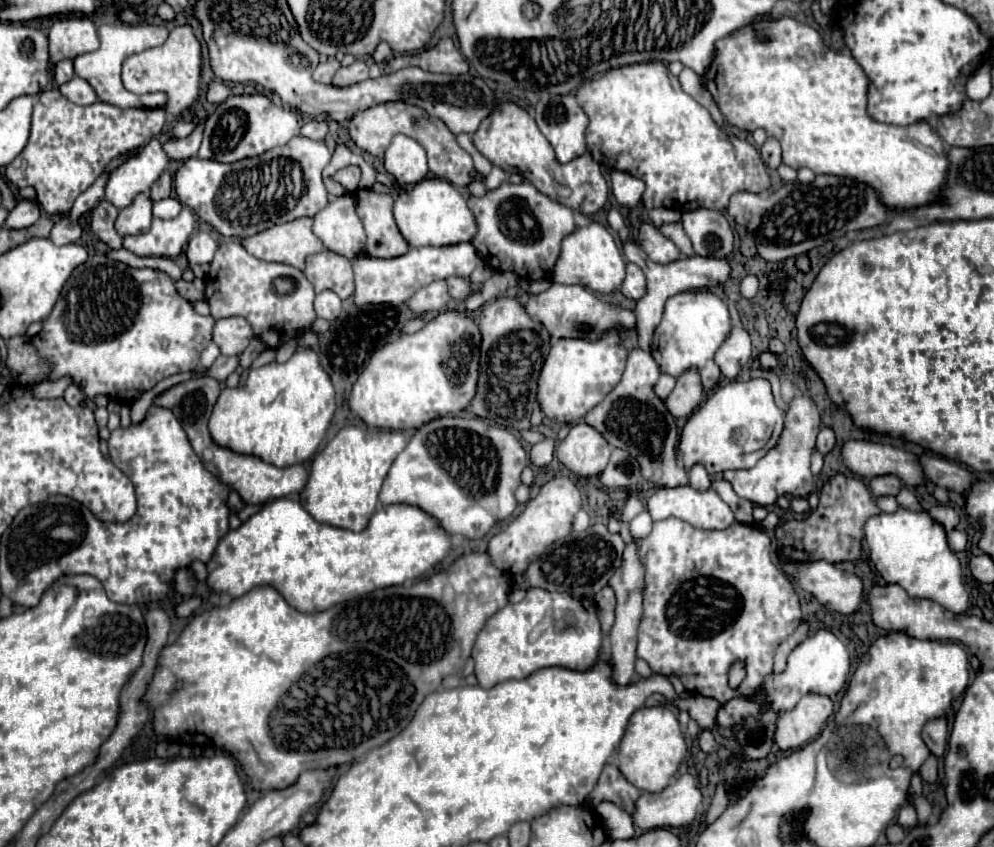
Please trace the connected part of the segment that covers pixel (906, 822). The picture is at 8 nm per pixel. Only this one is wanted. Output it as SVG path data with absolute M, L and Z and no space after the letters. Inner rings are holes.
M905 805L903 809L899 809L897 813L897 823L903 827L915 827L917 825L917 813L913 805Z

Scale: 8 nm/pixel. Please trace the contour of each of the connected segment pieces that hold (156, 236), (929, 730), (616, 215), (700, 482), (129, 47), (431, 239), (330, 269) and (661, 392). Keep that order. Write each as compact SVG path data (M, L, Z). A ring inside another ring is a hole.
M183 207L179 217L163 221L153 217L151 229L143 235L131 235L123 239L123 247L135 255L163 255L163 257L177 257L183 245L189 241L193 231L193 211Z
M937 717L927 721L927 725L921 731L925 745L931 749L933 755L941 757L947 745L947 719L945 717Z
M611 209L609 211L609 215L607 215L607 221L609 221L609 225L619 233L619 237L623 239L623 241L627 241L627 227L625 227L625 223L623 223L623 217L621 217L621 213L617 211L617 209Z
M695 465L691 471L689 471L689 485L695 489L695 491L707 491L711 487L711 479L707 475L707 471L703 469L703 465Z
M105 23L99 27L99 39L101 45L97 51L93 53L85 53L79 55L73 65L75 65L75 73L85 79L87 83L91 83L91 87L95 89L97 97L105 103L111 103L115 107L163 107L167 97L163 95L135 95L131 91L127 91L121 83L121 63L135 55L141 53L145 49L151 47L159 47L163 45L163 41L167 41L169 31L163 25L149 25L149 23L141 23L141 25L123 25L123 23Z
M425 179L405 191L399 193L393 205L393 215L397 221L399 231L403 233L405 241L411 247L425 247L425 245L455 245L463 241L473 241L477 233L475 215L471 213L465 197L443 179Z
M321 251L307 257L305 277L311 281L315 293L329 289L335 291L341 299L349 299L355 289L351 261L331 251Z
M661 375L661 379L655 383L655 395L659 399L665 399L673 387L675 387L675 379L671 375Z

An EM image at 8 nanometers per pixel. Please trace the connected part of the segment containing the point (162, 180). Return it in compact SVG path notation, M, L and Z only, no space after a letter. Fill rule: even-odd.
M163 173L159 177L159 181L155 181L155 185L151 187L149 197L151 197L151 201L161 201L161 199L169 197L169 193L171 193L171 175Z

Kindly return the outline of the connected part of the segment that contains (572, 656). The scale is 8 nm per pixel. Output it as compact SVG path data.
M539 587L527 589L521 603L507 603L481 629L475 647L475 677L483 689L507 679L525 679L545 667L589 669L599 659L603 631L595 607L569 593L549 593Z

